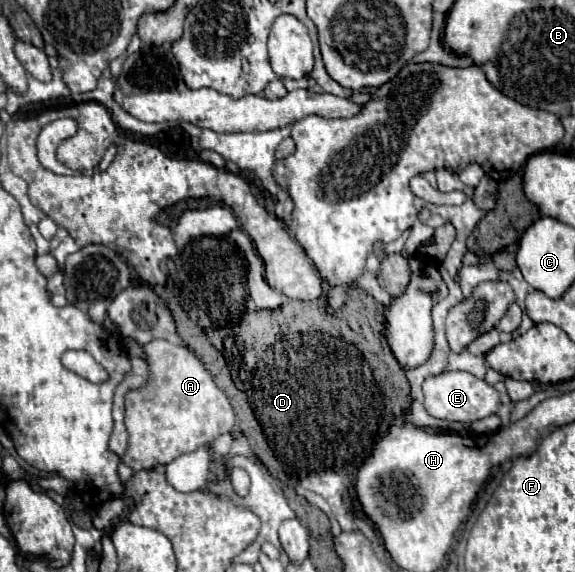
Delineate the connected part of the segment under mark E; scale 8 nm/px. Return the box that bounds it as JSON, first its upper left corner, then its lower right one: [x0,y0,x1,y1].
[422,371,500,423]

